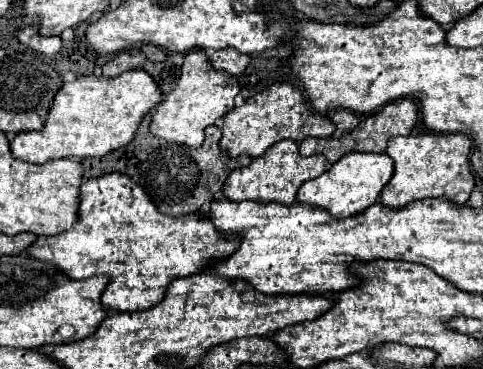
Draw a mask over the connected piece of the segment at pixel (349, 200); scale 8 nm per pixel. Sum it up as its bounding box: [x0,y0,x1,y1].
[296,152,394,218]

